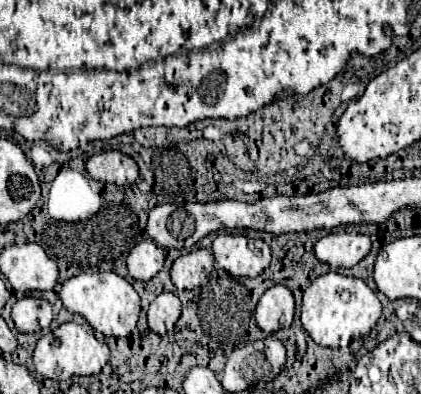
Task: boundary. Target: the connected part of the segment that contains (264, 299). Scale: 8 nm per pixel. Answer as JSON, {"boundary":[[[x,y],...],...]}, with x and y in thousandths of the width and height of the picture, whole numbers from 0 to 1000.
{"boundary":[[[653,721],[620,751],[606,787],[606,812],[625,843],[648,848],[696,822],[696,792],[701,792],[701,756],[691,736],[672,721]]]}

